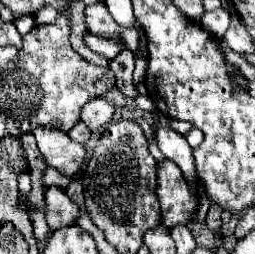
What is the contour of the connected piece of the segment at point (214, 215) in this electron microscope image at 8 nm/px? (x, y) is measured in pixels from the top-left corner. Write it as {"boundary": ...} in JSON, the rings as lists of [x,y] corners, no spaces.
{"boundary":[[[210,205],[208,215],[206,215],[206,225],[208,225],[214,233],[216,233],[218,227],[222,225],[222,221],[220,221],[220,213],[222,213],[222,209],[220,209],[218,205]]]}

